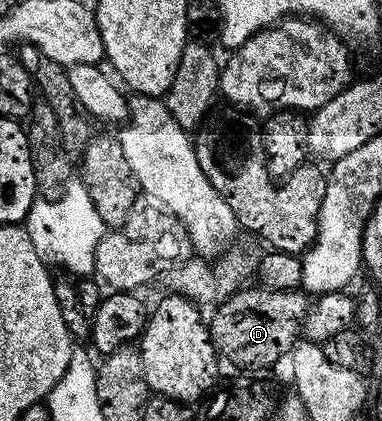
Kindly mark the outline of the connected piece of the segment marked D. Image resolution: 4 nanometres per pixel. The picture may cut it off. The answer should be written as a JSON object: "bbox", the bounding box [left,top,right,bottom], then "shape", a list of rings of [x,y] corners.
{"bbox":[208,284,312,370],"shape":[[[261,284],[253,285],[243,285],[223,297],[217,303],[218,311],[211,318],[209,315],[208,329],[219,359],[226,361],[227,358],[232,365],[243,366],[246,370],[262,370],[265,366],[276,365],[282,357],[283,361],[293,351],[306,325],[312,298],[302,288],[269,290]]]}

